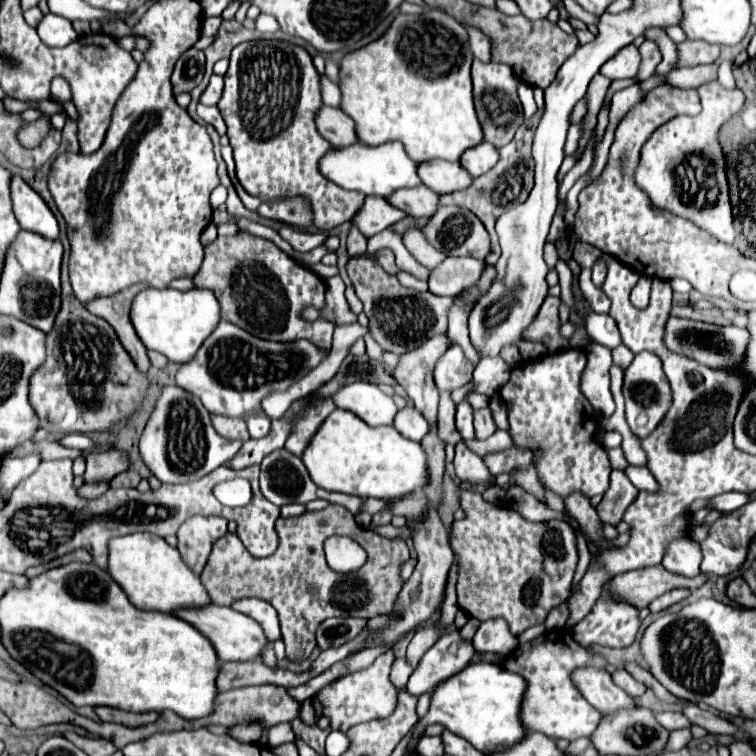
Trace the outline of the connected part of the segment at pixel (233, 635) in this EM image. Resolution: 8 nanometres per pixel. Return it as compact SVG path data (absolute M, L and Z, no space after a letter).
M210 604L206 608L188 608L176 614L182 620L188 620L190 624L194 624L216 648L218 658L222 662L250 662L250 660L258 660L262 656L262 652L266 650L266 646L270 644L266 640L266 634L262 632L262 626L252 620L246 614L240 614L236 610L232 610L230 606L216 606Z

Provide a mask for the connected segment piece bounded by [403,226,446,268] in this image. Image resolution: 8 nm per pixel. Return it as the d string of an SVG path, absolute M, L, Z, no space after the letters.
M414 226L404 234L403 242L412 256L426 268L434 268L436 264L440 264L440 260L446 258L442 252L438 252L434 246L430 246L426 242L424 234Z

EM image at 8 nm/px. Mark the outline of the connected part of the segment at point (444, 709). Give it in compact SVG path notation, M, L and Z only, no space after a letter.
M478 662L478 664L468 664L462 672L456 676L450 676L450 680L444 680L442 684L436 686L430 702L428 714L418 722L414 738L408 744L408 752L414 750L416 738L424 732L428 724L442 724L446 730L466 738L474 748L486 754L502 752L518 740L526 738L528 730L522 726L520 720L520 708L524 700L528 684L522 676L508 672L500 664L488 664L488 662Z

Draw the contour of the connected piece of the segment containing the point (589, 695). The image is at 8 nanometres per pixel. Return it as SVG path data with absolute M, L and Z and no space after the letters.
M580 668L574 672L574 684L582 692L582 696L602 714L618 712L622 708L638 708L636 700L622 692L606 670L596 668Z

